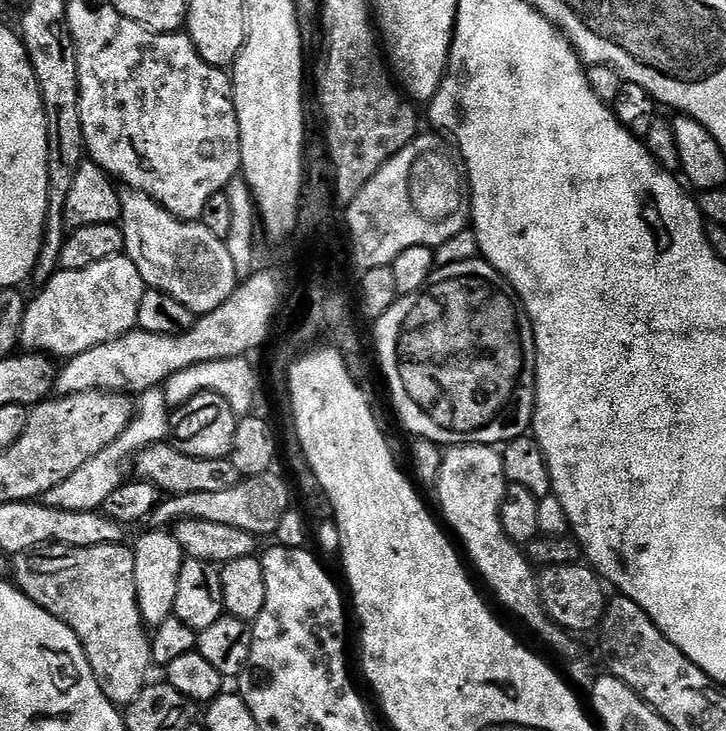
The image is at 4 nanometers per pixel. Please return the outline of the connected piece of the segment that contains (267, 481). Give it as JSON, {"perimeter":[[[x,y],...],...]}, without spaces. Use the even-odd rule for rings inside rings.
{"perimeter":[[[275,471],[261,476],[249,476],[230,490],[203,494],[182,494],[161,499],[160,505],[153,510],[150,524],[153,529],[164,530],[175,525],[178,520],[205,520],[218,522],[222,526],[238,526],[257,538],[275,537],[282,517],[293,507],[292,492],[282,477]]]}

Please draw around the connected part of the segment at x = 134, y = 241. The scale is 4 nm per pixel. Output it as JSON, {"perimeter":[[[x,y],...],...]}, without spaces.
{"perimeter":[[[131,190],[120,192],[118,223],[124,229],[124,251],[138,266],[145,285],[178,298],[193,314],[218,310],[236,291],[238,277],[227,243],[210,234],[204,224],[180,220],[157,200]]]}

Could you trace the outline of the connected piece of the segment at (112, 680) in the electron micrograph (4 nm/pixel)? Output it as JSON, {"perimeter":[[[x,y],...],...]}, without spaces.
{"perimeter":[[[127,543],[90,546],[89,548],[67,548],[54,544],[37,548],[35,552],[21,554],[14,560],[14,583],[25,592],[42,610],[58,618],[80,639],[90,670],[111,704],[127,706],[142,694],[149,683],[148,671],[154,668],[152,662],[152,639],[149,625],[145,624],[138,604],[138,582],[134,576],[134,554]]]}

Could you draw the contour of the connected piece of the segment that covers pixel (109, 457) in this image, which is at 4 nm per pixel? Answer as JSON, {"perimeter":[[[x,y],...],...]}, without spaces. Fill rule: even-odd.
{"perimeter":[[[152,388],[149,392],[139,393],[134,412],[131,423],[114,443],[106,446],[102,454],[94,454],[90,462],[78,466],[78,470],[74,470],[74,474],[70,474],[66,482],[54,486],[54,490],[50,490],[43,496],[42,503],[51,508],[79,512],[94,512],[103,509],[106,498],[110,498],[114,490],[118,490],[126,483],[127,476],[124,475],[130,472],[136,457],[155,444],[165,443],[174,428],[174,416],[171,416],[167,398],[160,388]]]}

